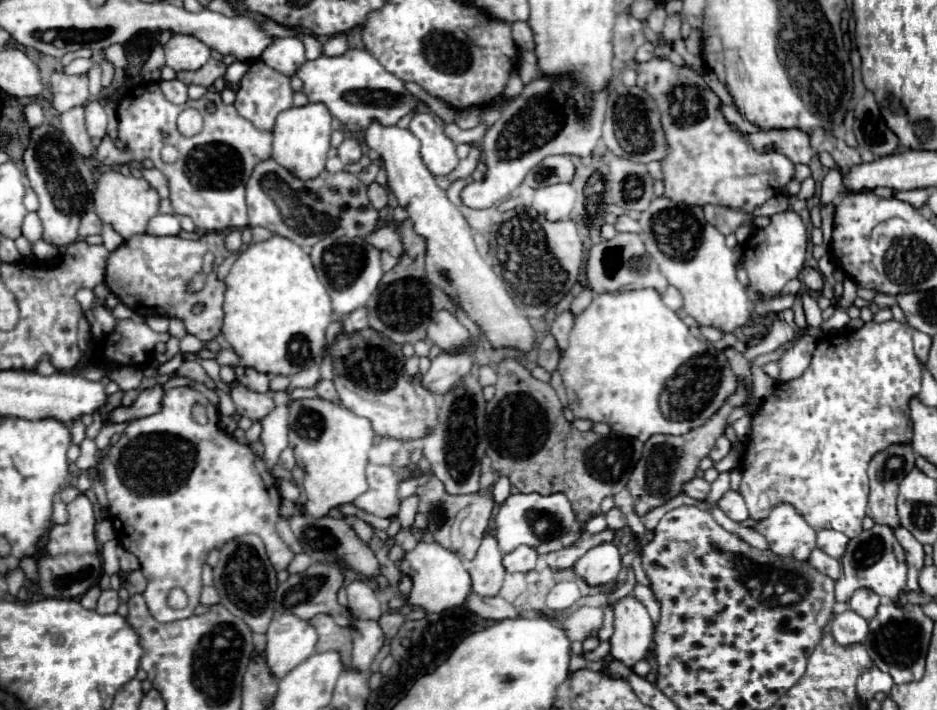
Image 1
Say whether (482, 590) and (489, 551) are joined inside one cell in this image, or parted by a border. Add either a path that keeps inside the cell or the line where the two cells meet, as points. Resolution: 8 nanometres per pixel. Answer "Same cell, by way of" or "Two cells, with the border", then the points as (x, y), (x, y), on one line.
Same cell, by way of (489, 587)

